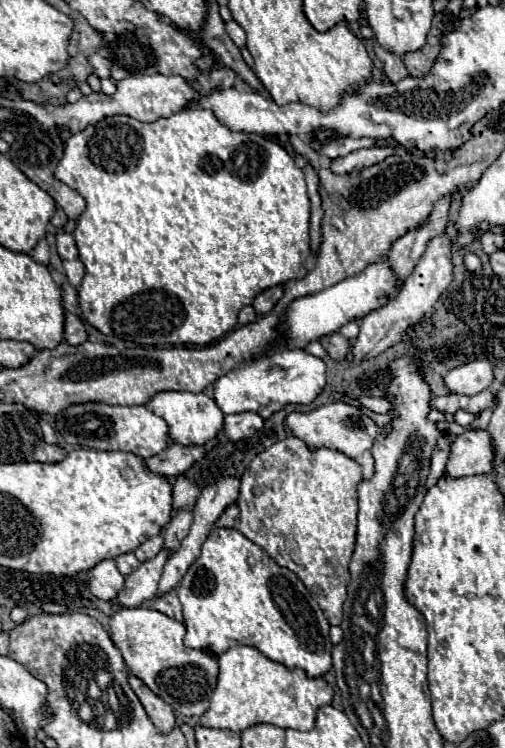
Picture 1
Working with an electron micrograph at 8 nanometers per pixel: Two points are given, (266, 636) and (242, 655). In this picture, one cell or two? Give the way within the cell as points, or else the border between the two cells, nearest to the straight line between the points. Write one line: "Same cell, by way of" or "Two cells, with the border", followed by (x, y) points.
Two cells, with the border (217, 656), (220, 656), (232, 647), (249, 645), (258, 649), (268, 659), (281, 663), (288, 669), (301, 669), (312, 679), (324, 678)

